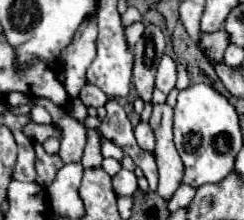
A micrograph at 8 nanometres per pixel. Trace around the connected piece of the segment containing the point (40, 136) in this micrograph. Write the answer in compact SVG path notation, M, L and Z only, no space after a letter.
M29 122L23 132L33 140L33 142L45 142L47 138L59 138L61 136L61 128L57 128L55 124L49 124L49 126L41 126L41 124L35 124L35 122Z

